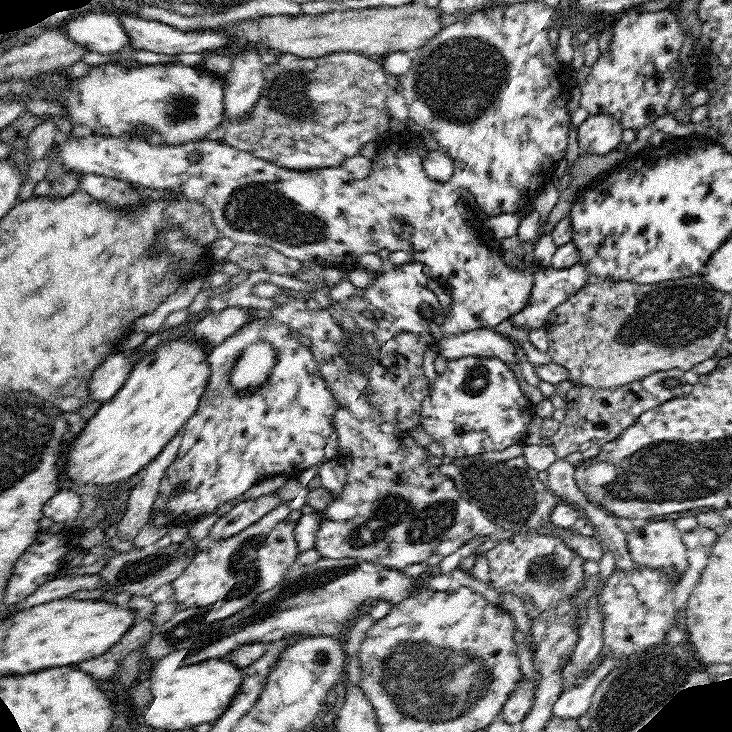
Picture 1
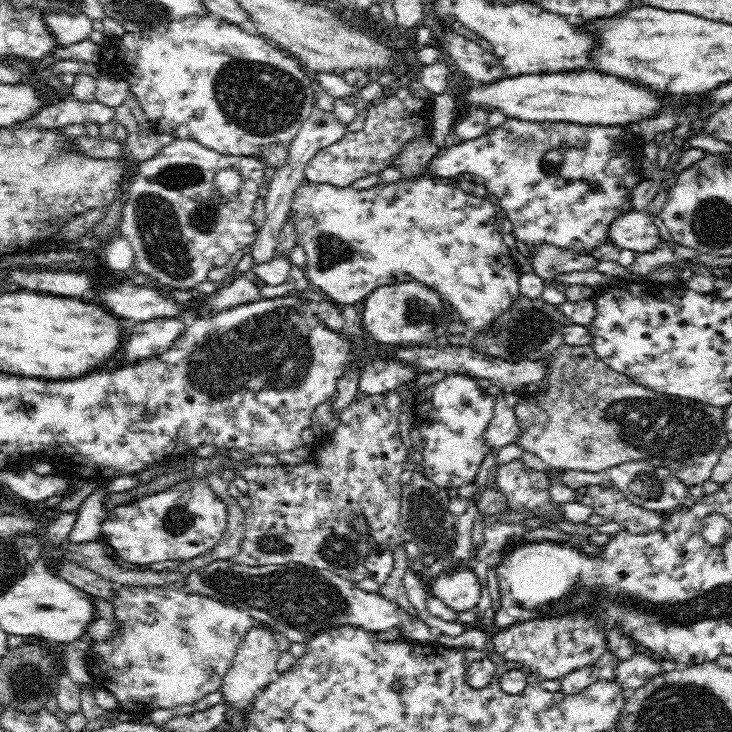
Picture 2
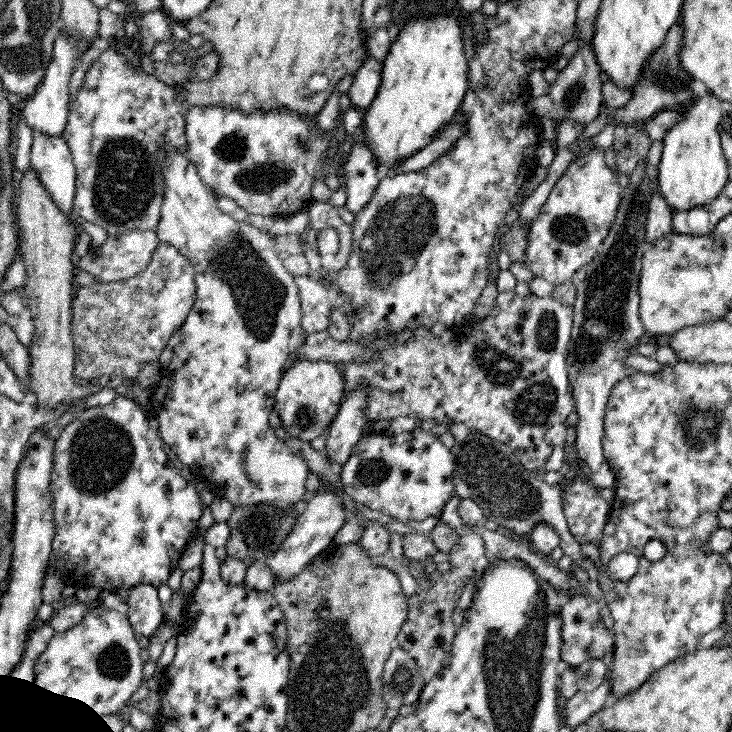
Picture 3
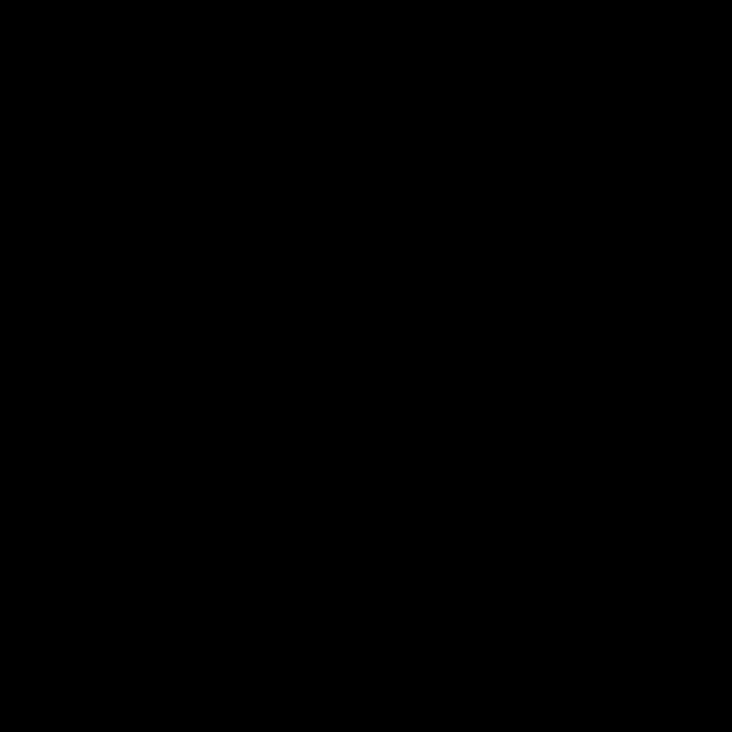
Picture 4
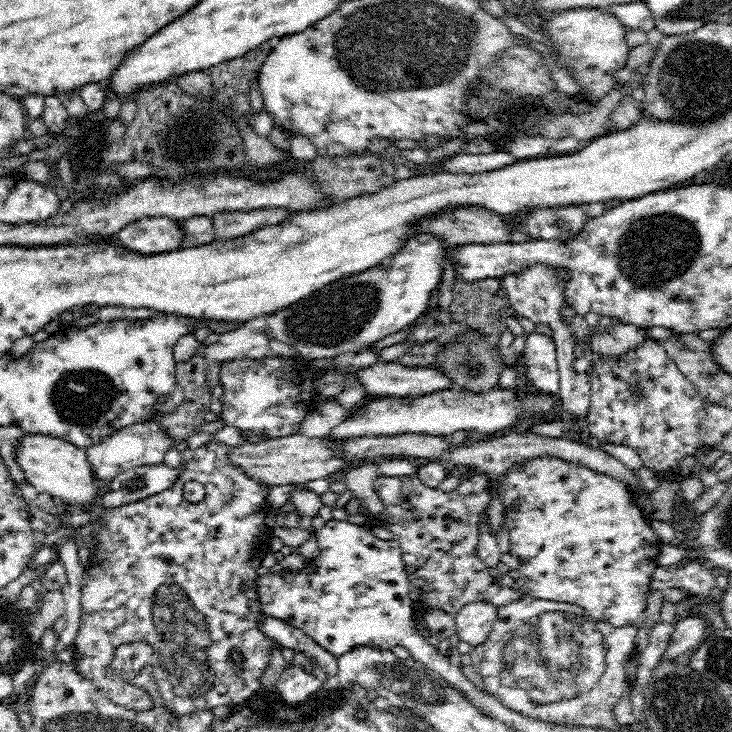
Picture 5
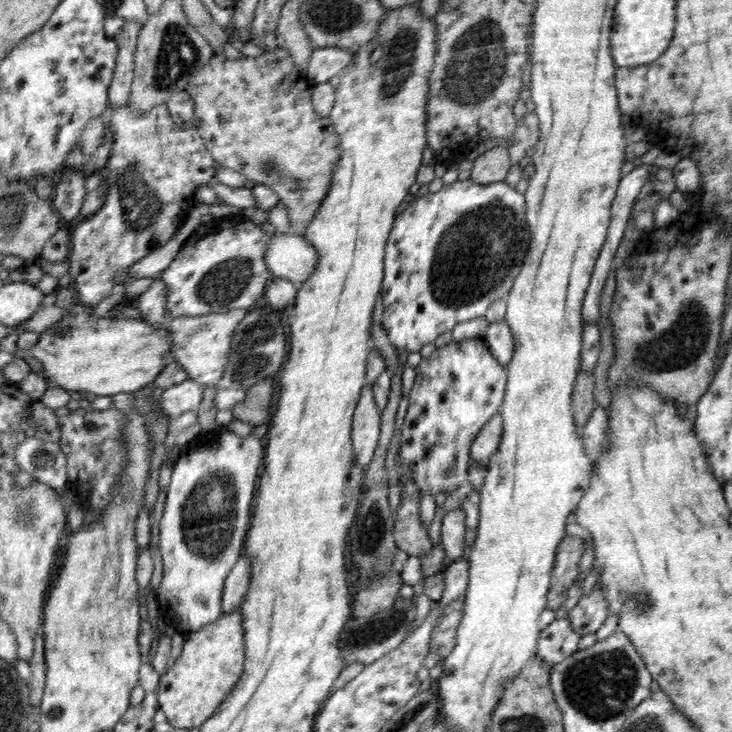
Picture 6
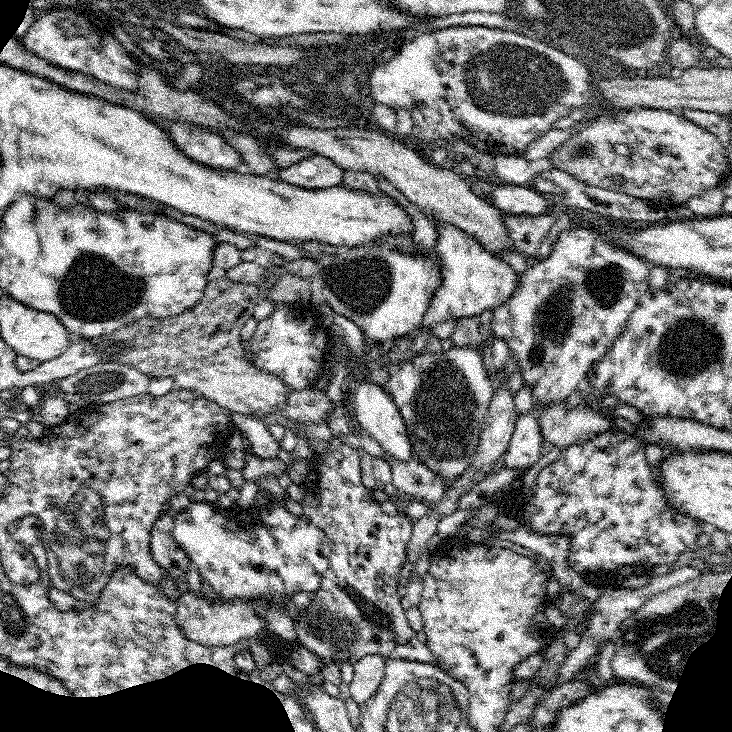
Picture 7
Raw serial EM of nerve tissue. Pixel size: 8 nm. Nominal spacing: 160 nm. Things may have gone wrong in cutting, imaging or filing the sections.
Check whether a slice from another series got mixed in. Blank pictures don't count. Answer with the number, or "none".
6

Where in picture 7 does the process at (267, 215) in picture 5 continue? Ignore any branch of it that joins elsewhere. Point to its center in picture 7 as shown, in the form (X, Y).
(316, 173)

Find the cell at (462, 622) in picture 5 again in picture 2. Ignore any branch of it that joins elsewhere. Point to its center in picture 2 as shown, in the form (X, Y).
(255, 662)

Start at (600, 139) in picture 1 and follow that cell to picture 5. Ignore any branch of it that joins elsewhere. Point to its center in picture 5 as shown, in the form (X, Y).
(146, 235)

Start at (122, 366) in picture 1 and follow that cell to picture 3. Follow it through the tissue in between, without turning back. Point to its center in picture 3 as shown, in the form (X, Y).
(366, 86)

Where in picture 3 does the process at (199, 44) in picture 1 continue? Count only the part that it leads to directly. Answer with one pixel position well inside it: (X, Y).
(51, 156)

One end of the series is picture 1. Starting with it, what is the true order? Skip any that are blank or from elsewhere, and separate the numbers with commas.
1, 3, 2, 7, 5

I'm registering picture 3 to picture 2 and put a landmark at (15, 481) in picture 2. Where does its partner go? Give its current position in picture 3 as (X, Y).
(576, 66)

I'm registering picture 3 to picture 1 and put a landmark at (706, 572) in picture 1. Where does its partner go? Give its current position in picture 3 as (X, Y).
(625, 687)

